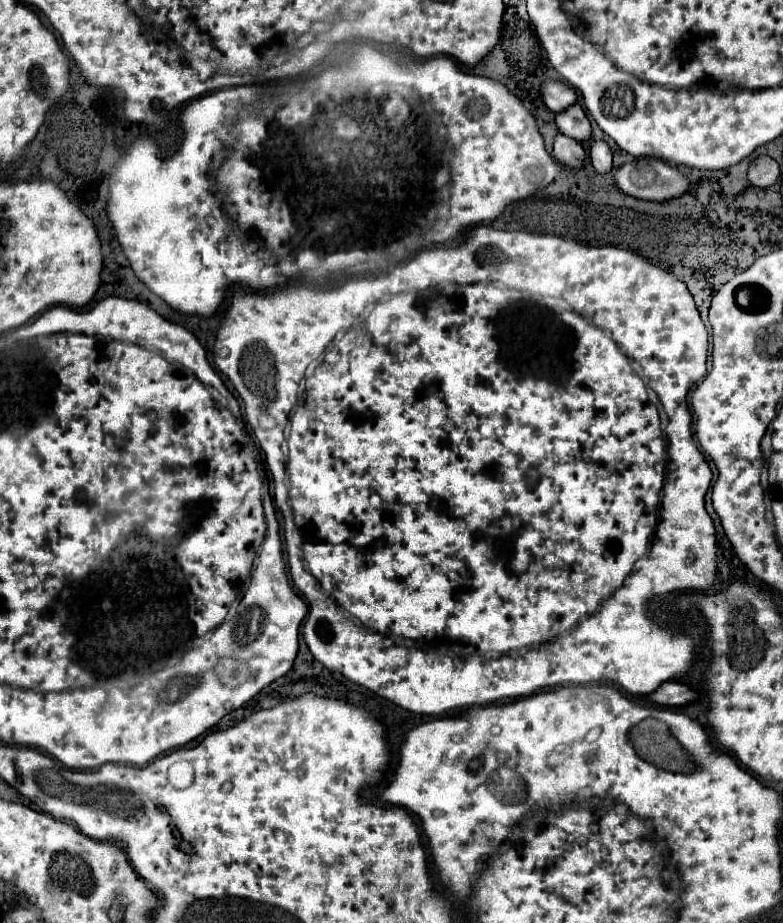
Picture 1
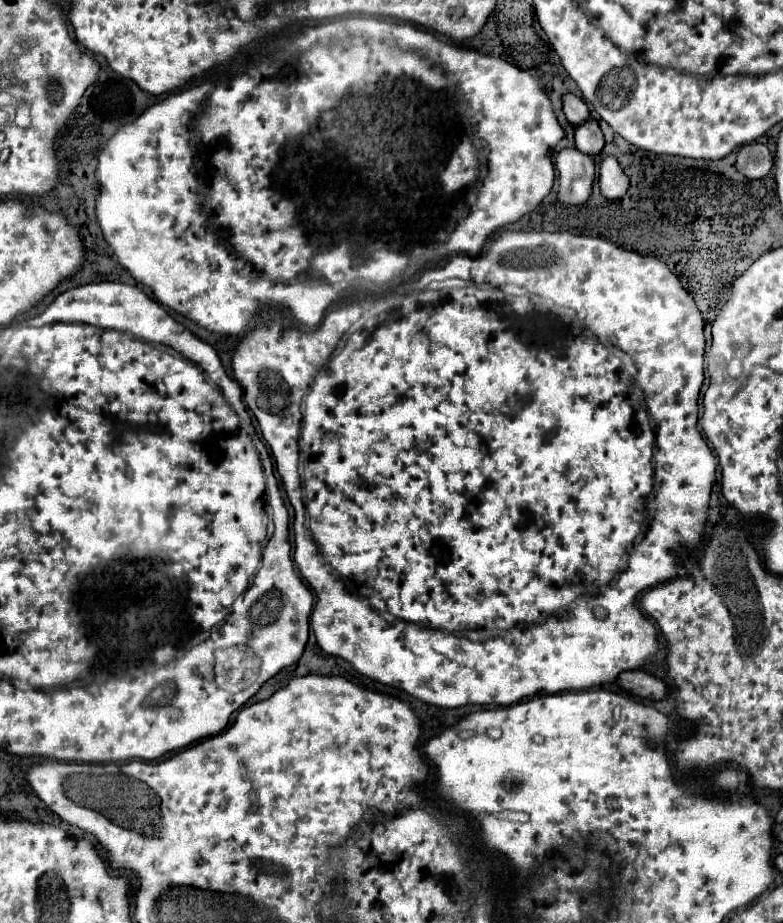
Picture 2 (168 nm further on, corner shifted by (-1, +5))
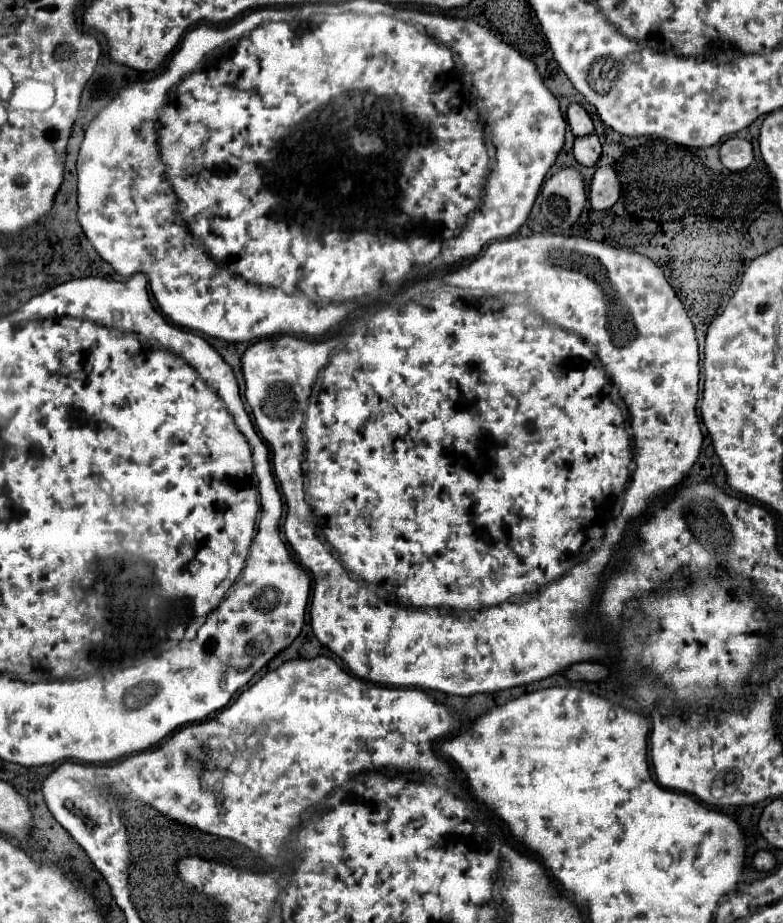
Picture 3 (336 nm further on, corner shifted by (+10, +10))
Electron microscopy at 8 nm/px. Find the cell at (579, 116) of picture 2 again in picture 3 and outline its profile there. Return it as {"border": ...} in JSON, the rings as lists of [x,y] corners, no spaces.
{"border":[[[572,103],[568,107],[568,123],[572,127],[572,133],[576,137],[588,137],[594,133],[594,125],[592,125],[592,119],[590,115],[576,103]]]}

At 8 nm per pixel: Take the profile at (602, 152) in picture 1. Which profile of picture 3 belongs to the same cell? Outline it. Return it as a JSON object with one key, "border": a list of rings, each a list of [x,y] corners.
{"border":[[[598,167],[590,185],[590,205],[594,211],[606,211],[620,199],[620,183],[612,167]]]}

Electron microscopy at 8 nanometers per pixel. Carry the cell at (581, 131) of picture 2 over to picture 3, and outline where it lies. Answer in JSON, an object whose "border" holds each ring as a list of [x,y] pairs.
{"border":[[[596,135],[590,137],[578,137],[574,141],[574,157],[584,167],[594,167],[598,163],[598,157],[602,153],[602,145]]]}

